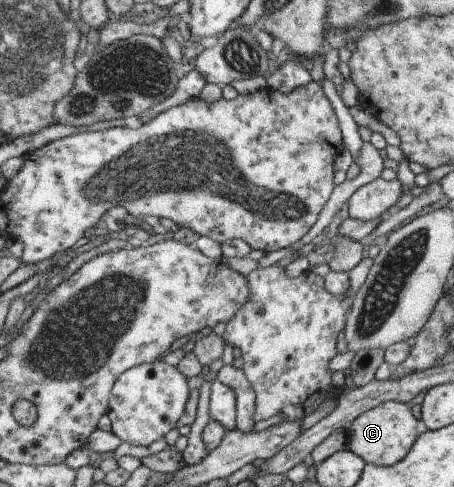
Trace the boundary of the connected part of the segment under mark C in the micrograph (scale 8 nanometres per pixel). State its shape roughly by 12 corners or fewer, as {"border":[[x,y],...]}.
{"border":[[388,400],[359,413],[347,449],[391,466],[416,439],[416,419]]}

